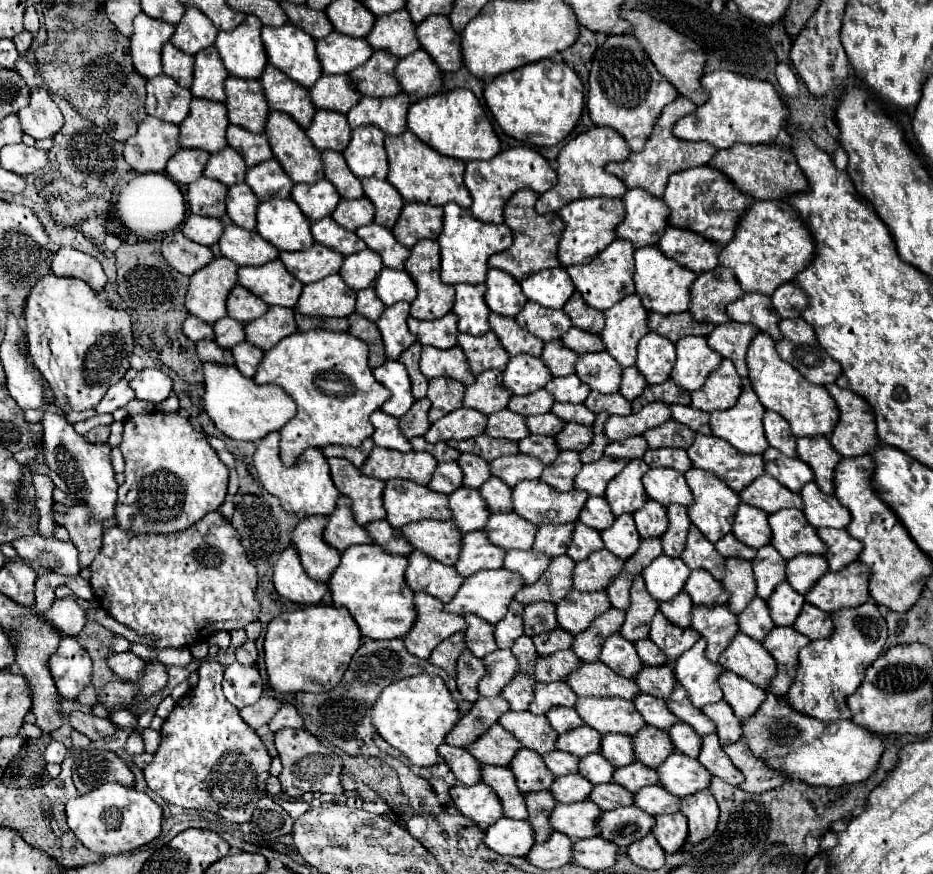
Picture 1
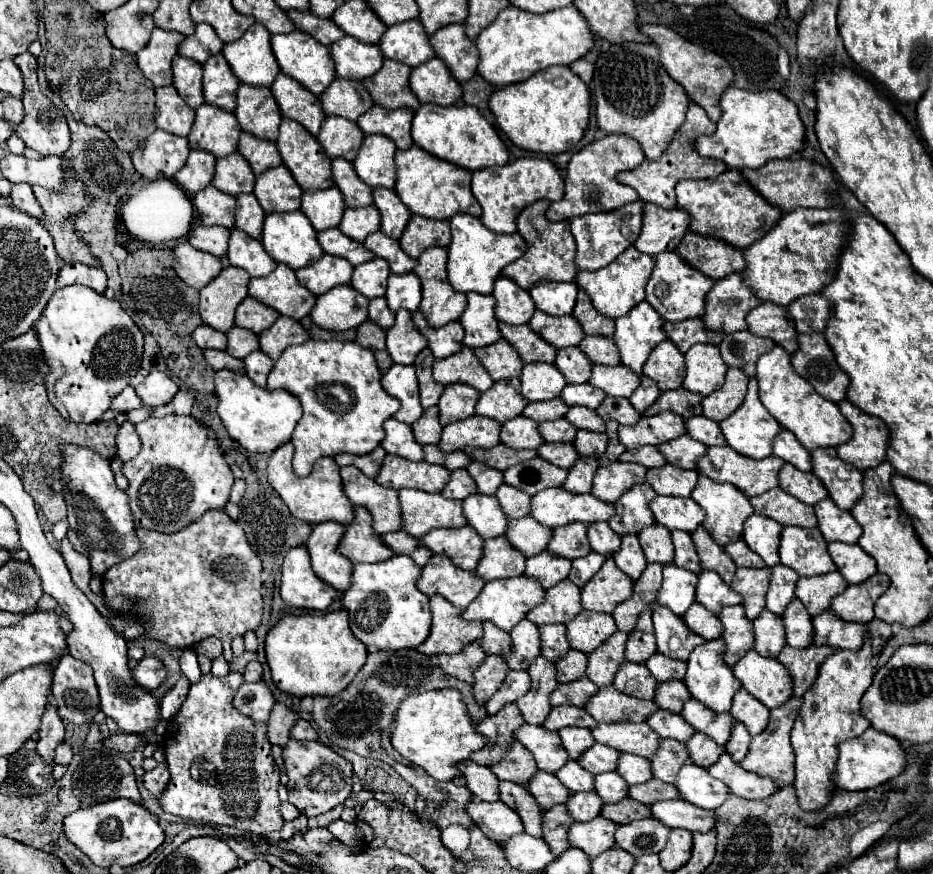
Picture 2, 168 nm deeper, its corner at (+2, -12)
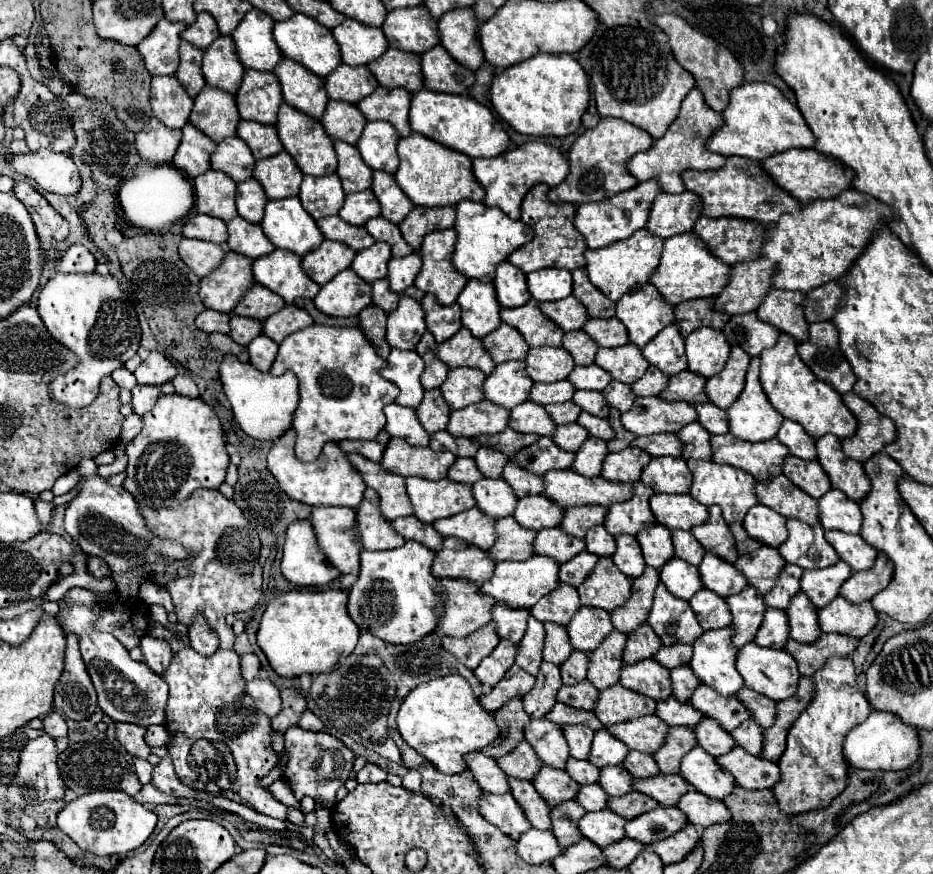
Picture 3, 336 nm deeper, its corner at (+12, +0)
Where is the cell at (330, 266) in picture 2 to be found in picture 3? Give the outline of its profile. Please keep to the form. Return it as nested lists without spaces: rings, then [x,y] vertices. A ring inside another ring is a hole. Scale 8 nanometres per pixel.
[[[324,240],[318,250],[312,250],[302,258],[302,268],[316,284],[322,286],[330,282],[338,272],[350,268],[354,256],[356,250],[352,250],[350,246],[342,242]]]

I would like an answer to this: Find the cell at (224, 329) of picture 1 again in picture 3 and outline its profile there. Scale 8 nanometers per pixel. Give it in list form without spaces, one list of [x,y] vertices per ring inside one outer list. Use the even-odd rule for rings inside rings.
[[[232,316],[230,338],[238,342],[240,346],[248,346],[260,334],[262,334],[262,320],[254,320],[246,316]]]

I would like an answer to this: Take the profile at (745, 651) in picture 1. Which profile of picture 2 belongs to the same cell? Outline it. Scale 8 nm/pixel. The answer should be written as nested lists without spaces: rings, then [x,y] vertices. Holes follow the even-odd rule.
[[[748,650],[732,672],[742,688],[768,708],[778,708],[792,696],[792,678],[776,658],[762,658],[756,650]]]

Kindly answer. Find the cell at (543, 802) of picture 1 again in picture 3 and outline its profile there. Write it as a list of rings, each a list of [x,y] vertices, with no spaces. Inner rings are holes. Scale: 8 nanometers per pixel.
[[[576,800],[564,802],[560,806],[552,808],[552,832],[558,838],[558,844],[562,848],[568,848],[572,844],[576,844],[578,840],[582,840],[580,830],[576,828],[576,820],[580,820],[580,816],[586,810],[580,808],[580,804],[576,804]]]

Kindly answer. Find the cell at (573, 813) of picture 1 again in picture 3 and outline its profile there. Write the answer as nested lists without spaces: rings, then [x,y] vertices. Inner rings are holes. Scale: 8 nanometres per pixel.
[[[606,808],[600,812],[588,812],[576,824],[584,838],[606,848],[608,844],[624,838],[624,824],[628,824],[628,820]]]

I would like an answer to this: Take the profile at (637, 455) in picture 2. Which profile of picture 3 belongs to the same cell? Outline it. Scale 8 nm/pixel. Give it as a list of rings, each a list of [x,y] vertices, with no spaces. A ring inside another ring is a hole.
[[[652,434],[652,436],[638,436],[632,442],[634,448],[642,448],[652,456],[674,456],[682,458],[682,442],[676,434]]]

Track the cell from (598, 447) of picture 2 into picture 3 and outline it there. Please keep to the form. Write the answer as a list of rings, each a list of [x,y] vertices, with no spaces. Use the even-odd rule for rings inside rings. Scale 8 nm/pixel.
[[[582,412],[580,418],[578,418],[578,424],[582,424],[584,428],[588,428],[588,432],[596,438],[602,438],[602,440],[612,440],[614,438],[614,430],[608,422],[608,418],[598,418],[598,416],[592,416],[588,412]]]

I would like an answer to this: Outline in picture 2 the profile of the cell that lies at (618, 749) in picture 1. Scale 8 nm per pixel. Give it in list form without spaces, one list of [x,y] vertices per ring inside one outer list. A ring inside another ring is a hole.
[[[620,754],[618,756],[618,766],[616,772],[628,782],[628,784],[642,784],[646,780],[652,778],[650,772],[650,762],[642,756],[634,756],[634,754]]]

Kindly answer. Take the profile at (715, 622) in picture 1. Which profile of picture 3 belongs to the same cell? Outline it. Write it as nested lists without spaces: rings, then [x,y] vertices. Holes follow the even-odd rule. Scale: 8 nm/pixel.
[[[744,588],[740,594],[726,598],[730,612],[732,612],[732,626],[736,628],[736,634],[732,638],[736,648],[742,648],[744,644],[752,642],[756,636],[756,628],[760,628],[760,620],[764,618],[764,598],[754,588]]]

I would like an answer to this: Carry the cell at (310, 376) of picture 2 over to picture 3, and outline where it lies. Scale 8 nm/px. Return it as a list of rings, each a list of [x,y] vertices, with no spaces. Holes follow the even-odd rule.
[[[312,324],[304,330],[298,330],[296,334],[290,334],[278,350],[278,358],[270,370],[270,374],[280,376],[286,370],[292,370],[298,376],[300,382],[300,404],[294,414],[294,430],[298,432],[296,440],[296,456],[304,462],[316,460],[322,452],[322,446],[326,442],[340,442],[340,440],[376,440],[378,432],[386,424],[384,406],[388,402],[394,402],[400,390],[380,376],[380,370],[386,368],[388,362],[380,358],[374,350],[374,346],[366,340],[364,332],[358,326],[320,326]]]

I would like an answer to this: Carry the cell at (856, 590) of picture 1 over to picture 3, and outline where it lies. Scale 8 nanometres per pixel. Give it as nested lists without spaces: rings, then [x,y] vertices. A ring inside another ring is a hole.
[[[882,552],[876,558],[876,564],[870,570],[854,572],[840,588],[840,596],[858,604],[864,600],[872,600],[874,594],[884,590],[892,580],[892,562]]]

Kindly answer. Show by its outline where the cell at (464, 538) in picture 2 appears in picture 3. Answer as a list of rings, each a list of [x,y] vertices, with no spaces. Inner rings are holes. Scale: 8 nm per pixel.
[[[470,508],[452,518],[436,520],[434,528],[442,536],[456,536],[456,538],[466,540],[468,544],[488,550],[488,548],[492,548],[492,542],[496,542],[494,524],[496,524],[496,520],[492,520],[492,516],[484,516],[484,512],[480,512],[480,508]]]

